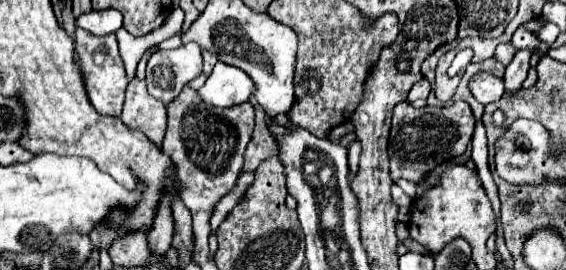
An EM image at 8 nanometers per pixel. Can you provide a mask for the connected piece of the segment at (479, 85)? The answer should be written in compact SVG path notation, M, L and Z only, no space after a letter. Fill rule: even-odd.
M479 74L469 84L473 96L483 104L497 102L503 96L503 80L491 74Z

